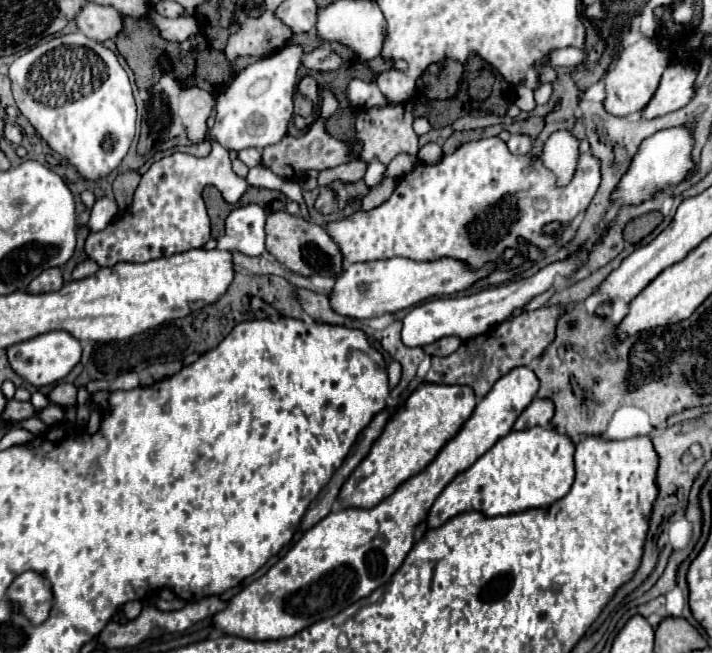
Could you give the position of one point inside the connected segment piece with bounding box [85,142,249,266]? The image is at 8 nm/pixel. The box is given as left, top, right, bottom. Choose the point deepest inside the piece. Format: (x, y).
(168, 215)

